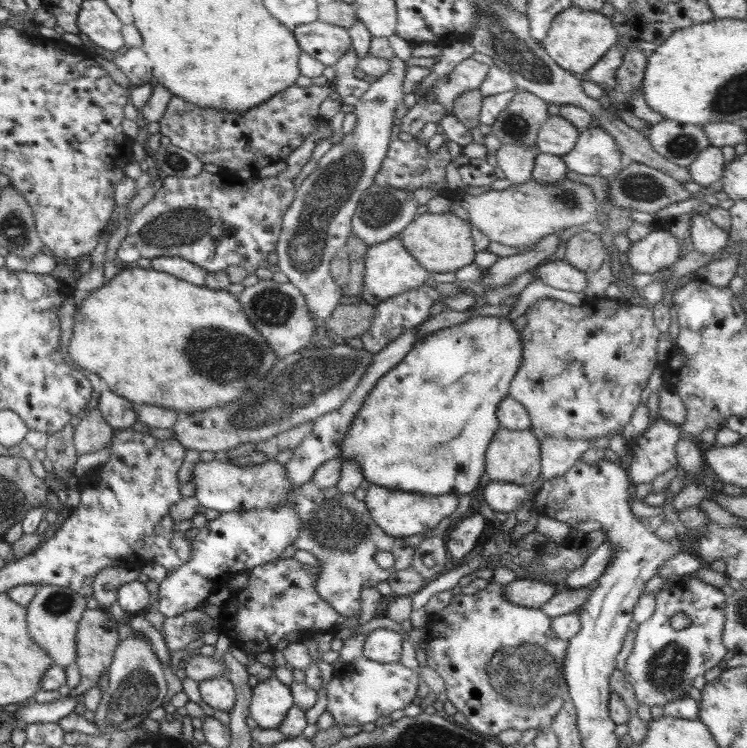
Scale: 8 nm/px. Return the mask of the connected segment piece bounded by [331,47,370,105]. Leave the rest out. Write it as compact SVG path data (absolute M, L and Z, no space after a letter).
M350 47L334 66L335 78L331 81L335 92L339 94L338 101L342 104L355 105L358 99L370 88L370 83L354 76L354 68L358 66L356 53Z

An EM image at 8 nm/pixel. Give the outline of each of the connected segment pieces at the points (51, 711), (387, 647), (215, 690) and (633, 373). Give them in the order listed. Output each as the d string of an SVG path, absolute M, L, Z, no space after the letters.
M67 695L48 703L30 702L16 710L14 715L16 715L16 719L20 719L26 724L37 722L57 723L62 717L74 712L76 702L82 698L82 695L76 697Z
M377 628L365 636L363 657L374 662L400 661L403 639L400 633L387 628Z
M227 676L208 678L204 682L198 682L202 700L222 712L230 712L236 704L236 691Z
M538 299L532 303L525 312L526 326L520 333L522 338L522 359L517 374L510 384L508 397L514 398L529 414L531 426L540 429L546 433L547 437L595 440L604 436L622 435L625 426L632 419L632 414L641 403L642 390L648 385L650 376L654 369L658 367L657 351L658 336L660 331L654 324L652 308L644 306L635 306L622 300L618 304L615 300L606 300L606 314L602 312L602 306L574 306L566 302L554 299Z

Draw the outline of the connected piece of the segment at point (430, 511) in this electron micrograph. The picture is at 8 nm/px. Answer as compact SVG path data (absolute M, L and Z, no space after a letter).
M371 484L364 493L365 506L374 522L388 536L394 538L414 536L422 534L438 526L442 519L451 516L458 507L458 497L451 495L429 496L426 494L401 492L401 490L390 490L384 486Z

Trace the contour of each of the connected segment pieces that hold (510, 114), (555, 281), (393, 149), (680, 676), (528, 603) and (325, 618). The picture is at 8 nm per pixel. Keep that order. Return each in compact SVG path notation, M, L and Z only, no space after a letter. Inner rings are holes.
M517 90L492 125L493 134L501 144L528 146L538 155L538 130L549 116L548 103L531 92Z
M562 260L543 261L534 267L534 280L540 280L560 290L584 292L586 289L586 273L578 270L569 262Z
M413 137L409 142L392 138L389 144L387 158L383 161L383 166L374 178L374 184L386 188L398 188L406 192L414 192L419 188L436 190L439 195L446 195L451 201L462 200L463 193L451 192L446 181L446 167L451 162L451 155L446 145L440 146L436 152L428 150L427 143L418 141Z
M686 575L669 589L660 590L654 599L655 611L635 631L634 649L623 670L624 678L633 686L638 702L646 704L648 708L664 706L689 696L688 690L692 688L694 678L704 676L727 653L723 644L726 596L719 588ZM678 612L683 612L691 619L690 625L683 630L671 626L670 618Z
M521 578L506 584L504 588L506 599L523 607L540 609L561 590L560 585L543 582L537 579Z
M293 557L280 558L251 568L248 585L236 589L223 601L219 616L219 633L230 639L248 656L252 656L250 664L245 666L250 676L256 676L259 681L273 676L273 669L256 661L254 657L262 652L272 652L278 642L292 632L333 632L341 628L356 628L360 621L359 615L343 617L334 607L318 595L316 591L316 576L302 568L302 563Z

